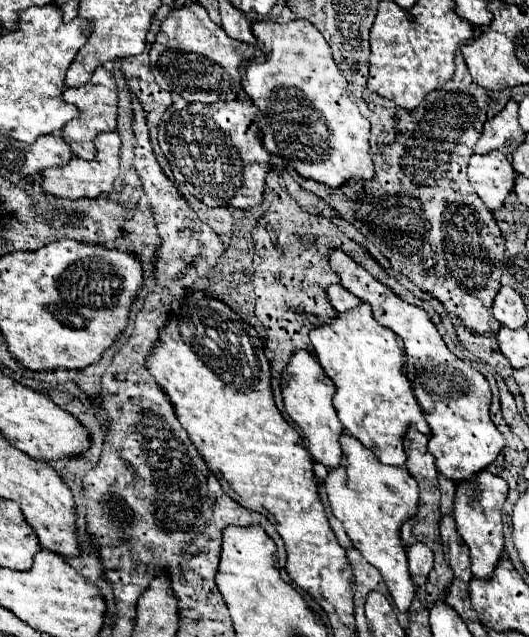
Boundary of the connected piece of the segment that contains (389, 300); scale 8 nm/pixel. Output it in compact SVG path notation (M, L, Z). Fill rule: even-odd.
M333 249L329 253L329 267L339 275L341 285L349 293L371 305L377 323L395 331L403 339L407 379L411 381L425 421L431 427L429 453L435 457L437 471L455 483L469 479L477 471L483 471L505 447L503 435L493 427L493 421L489 419L491 391L487 379L449 351L425 309L403 301L391 291L391 287L379 283L359 263L347 257L347 253Z

